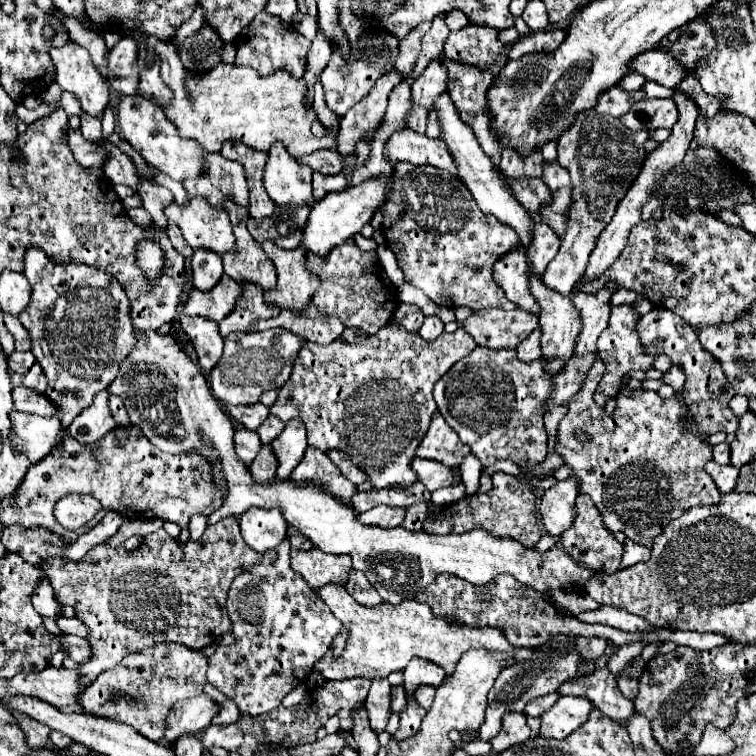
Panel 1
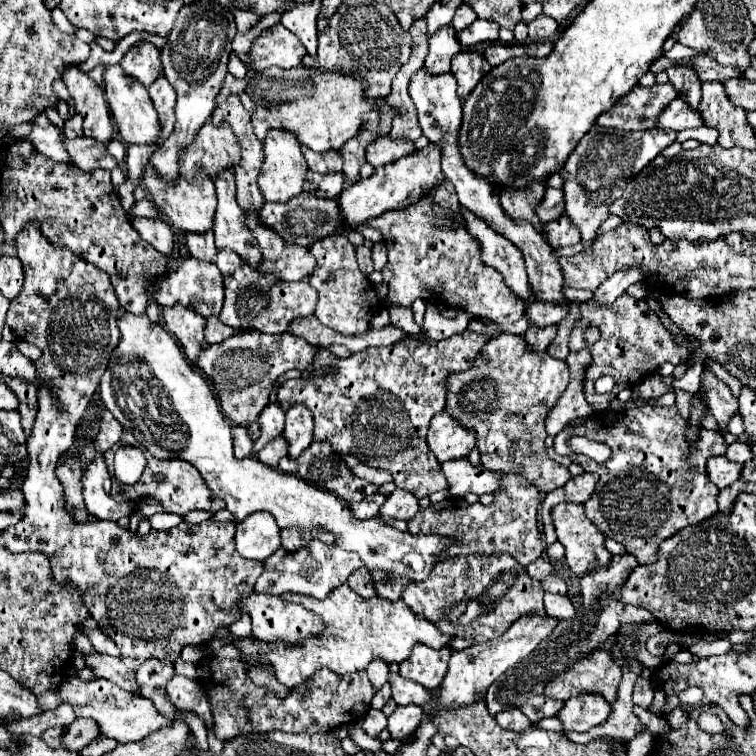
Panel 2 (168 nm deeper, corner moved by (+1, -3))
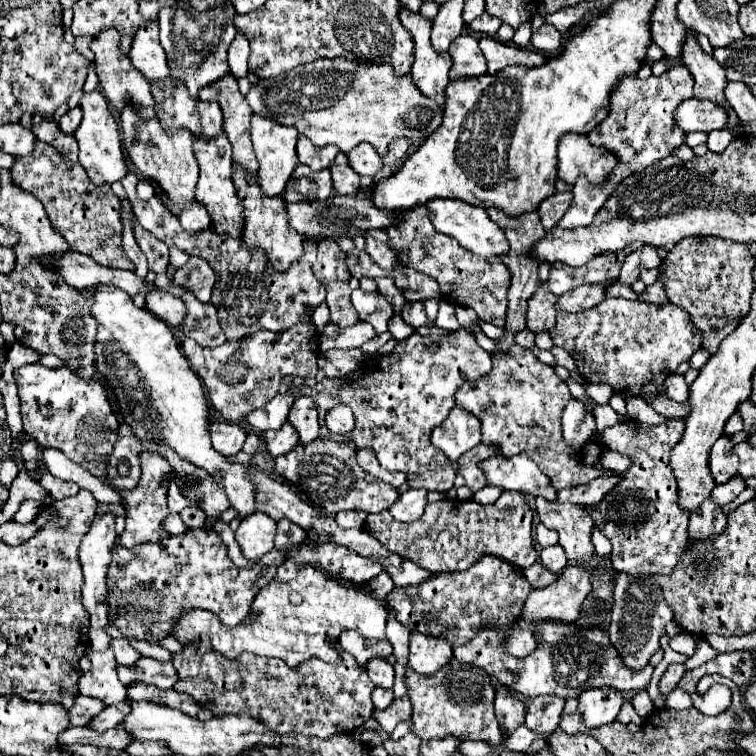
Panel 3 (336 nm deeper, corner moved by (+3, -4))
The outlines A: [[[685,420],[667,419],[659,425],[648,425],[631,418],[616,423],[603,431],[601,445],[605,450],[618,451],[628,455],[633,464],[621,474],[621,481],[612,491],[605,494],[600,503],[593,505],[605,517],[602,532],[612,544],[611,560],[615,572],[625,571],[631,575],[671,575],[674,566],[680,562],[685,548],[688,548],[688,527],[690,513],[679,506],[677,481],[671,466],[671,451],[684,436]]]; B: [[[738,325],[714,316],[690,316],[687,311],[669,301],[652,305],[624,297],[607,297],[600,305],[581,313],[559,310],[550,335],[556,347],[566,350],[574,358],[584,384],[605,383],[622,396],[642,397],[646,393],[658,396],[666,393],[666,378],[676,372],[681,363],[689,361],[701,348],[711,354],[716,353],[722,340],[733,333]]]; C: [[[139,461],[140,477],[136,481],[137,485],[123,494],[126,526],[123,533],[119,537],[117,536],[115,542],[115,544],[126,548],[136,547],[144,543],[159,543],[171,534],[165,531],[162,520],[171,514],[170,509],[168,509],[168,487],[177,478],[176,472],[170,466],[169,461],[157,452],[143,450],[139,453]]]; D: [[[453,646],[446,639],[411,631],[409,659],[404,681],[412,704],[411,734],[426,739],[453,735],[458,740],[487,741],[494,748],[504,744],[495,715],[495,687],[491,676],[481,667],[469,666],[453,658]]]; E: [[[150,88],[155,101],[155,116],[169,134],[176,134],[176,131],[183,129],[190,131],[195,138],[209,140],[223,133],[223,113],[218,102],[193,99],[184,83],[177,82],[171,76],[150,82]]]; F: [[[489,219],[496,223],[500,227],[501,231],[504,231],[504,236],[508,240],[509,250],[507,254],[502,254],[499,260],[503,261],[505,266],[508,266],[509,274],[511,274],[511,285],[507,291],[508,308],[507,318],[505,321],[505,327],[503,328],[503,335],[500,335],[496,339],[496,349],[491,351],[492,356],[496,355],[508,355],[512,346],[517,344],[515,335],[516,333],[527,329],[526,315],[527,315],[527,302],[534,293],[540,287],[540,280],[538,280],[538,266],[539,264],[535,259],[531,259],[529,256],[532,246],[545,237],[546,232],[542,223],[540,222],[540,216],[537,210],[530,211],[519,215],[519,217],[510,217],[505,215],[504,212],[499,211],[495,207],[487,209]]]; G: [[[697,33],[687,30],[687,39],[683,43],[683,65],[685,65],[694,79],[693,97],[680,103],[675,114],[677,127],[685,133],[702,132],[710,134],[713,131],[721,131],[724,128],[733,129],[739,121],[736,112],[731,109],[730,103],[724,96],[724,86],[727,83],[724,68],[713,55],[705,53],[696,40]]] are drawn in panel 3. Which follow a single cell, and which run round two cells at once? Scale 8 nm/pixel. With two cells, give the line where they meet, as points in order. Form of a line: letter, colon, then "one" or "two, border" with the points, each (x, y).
A: one
B: two, border (691, 316), (691, 322), (700, 332), (702, 347)
C: one
D: two, border (452, 657), (434, 673), (418, 673), (407, 666)
E: one
F: one
G: two, border (693, 97), (712, 100), (721, 104), (727, 111), (727, 127)

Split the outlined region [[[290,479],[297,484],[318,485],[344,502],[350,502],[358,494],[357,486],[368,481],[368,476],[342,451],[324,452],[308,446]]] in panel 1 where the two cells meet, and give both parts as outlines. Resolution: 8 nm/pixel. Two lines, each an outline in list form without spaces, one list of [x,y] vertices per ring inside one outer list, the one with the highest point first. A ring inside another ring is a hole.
[[[308,446],[305,449],[303,458],[294,467],[290,479],[297,484],[318,485],[344,502],[350,502],[358,494],[358,485],[346,479],[329,455],[316,447]]]
[[[337,449],[327,450],[327,455],[335,463],[335,466],[342,471],[342,474],[346,476],[346,479],[352,481],[352,483],[361,485],[368,481],[368,476],[365,471],[362,471],[351,459],[346,458],[346,455]]]

